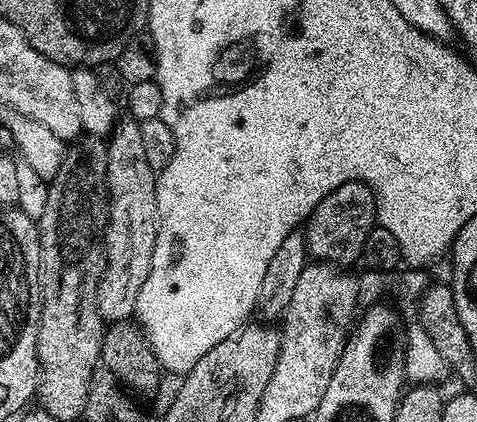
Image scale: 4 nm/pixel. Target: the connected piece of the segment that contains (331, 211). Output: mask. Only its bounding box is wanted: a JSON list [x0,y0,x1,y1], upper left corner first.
[303,180,377,266]

